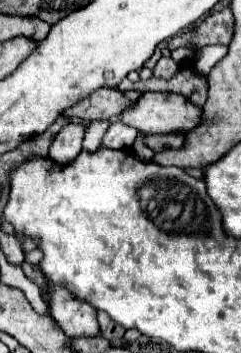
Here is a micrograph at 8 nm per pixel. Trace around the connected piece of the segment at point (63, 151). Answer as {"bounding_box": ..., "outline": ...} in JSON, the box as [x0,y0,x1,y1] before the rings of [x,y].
{"bounding_box":[49,123,85,165],"outline":[[[75,123],[65,125],[53,139],[53,145],[49,147],[49,159],[57,165],[71,163],[81,153],[83,135],[85,135],[83,125],[75,125]]]}

